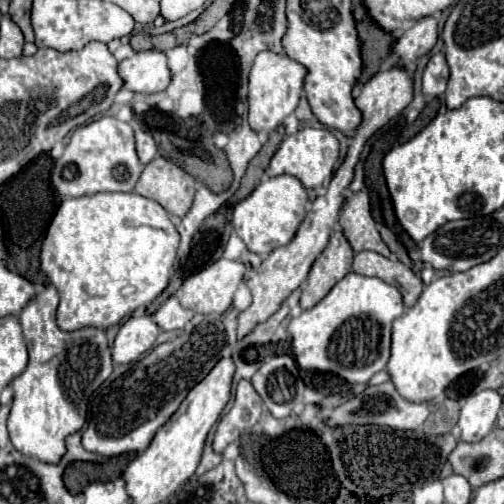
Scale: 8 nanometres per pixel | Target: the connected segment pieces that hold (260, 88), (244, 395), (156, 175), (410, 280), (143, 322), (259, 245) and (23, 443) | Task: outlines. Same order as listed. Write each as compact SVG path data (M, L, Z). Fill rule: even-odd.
M261 51L255 57L255 63L249 73L249 125L253 131L273 131L287 115L297 109L305 85L305 75L307 69L301 63L289 59L287 55Z
M239 381L235 389L233 407L217 425L213 437L213 451L221 455L223 449L237 437L241 437L243 431L251 429L261 419L261 415L263 415L263 403L255 393L253 385L249 381Z
M155 157L143 169L135 191L157 201L169 215L183 217L195 197L195 179L175 163Z
M359 251L353 259L353 271L367 277L379 277L389 285L395 285L401 289L405 307L413 307L423 291L421 279L401 261L387 259L373 251Z
M149 315L131 317L117 333L113 343L113 361L115 363L133 363L139 361L155 343L159 335L157 323Z
M293 175L267 177L255 187L255 191L247 199L235 205L233 229L245 241L249 251L259 255L271 253L273 249L287 245L295 237L295 231L305 217L305 203L307 191L305 187L301 187L299 179L293 179Z
M47 285L19 313L19 323L29 349L29 365L13 379L15 399L7 419L15 449L45 463L59 463L65 455L65 437L83 427L89 395L113 371L105 331L95 327L83 327L71 333L61 331L55 323L58 305L57 289Z

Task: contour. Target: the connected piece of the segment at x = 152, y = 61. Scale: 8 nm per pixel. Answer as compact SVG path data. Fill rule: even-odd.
M141 51L123 59L119 63L119 75L123 79L123 89L133 93L157 93L171 81L167 57L161 51Z

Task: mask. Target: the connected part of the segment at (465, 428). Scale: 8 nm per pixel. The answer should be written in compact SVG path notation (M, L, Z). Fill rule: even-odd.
M485 389L477 395L467 397L457 421L459 439L467 443L481 441L493 429L499 409L501 409L501 395L493 389Z

